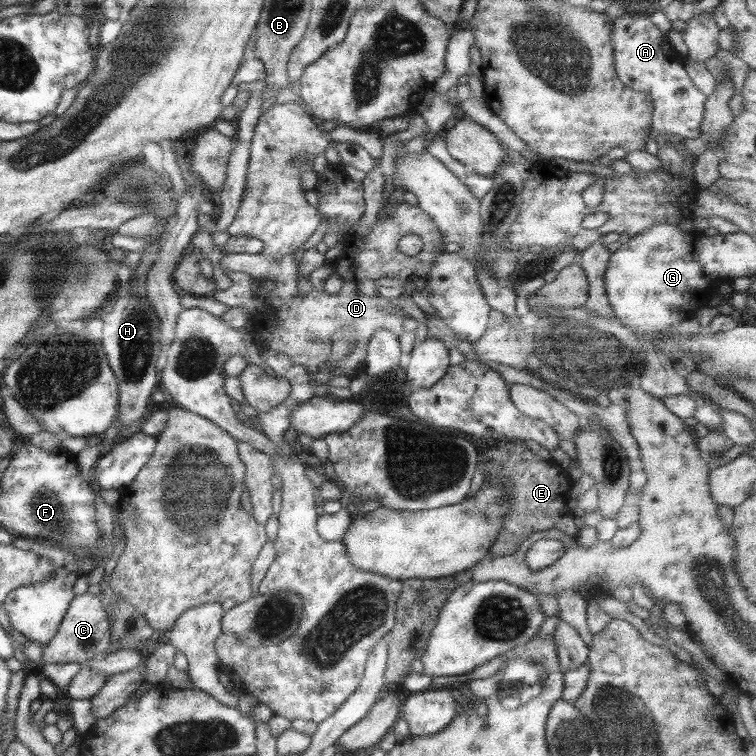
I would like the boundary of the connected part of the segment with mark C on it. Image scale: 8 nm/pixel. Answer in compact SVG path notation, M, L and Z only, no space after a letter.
M87 592L74 596L69 601L69 606L57 627L55 635L42 646L40 664L77 663L80 665L93 657L108 651L109 646L109 622L102 607L103 596L93 595Z

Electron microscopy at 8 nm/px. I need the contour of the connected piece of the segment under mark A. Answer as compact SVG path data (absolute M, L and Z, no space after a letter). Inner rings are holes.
M623 14L612 20L609 39L613 47L613 67L617 78L623 86L644 92L650 97L652 112L649 143L653 143L657 136L699 137L706 97L689 80L684 69L685 57L669 46L666 36L649 21L649 17L647 14Z

